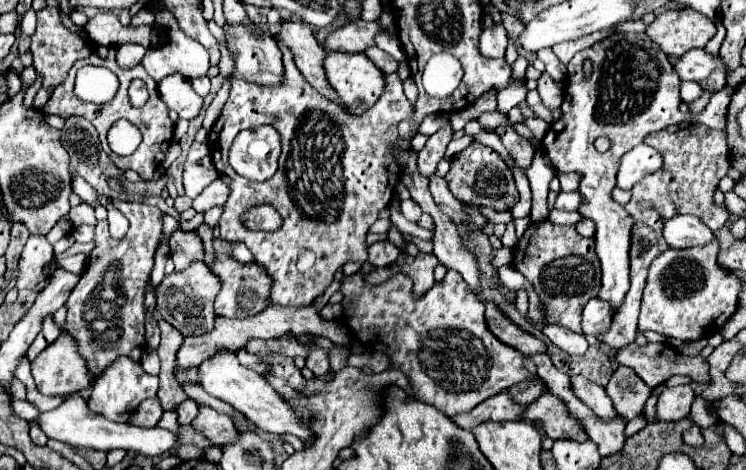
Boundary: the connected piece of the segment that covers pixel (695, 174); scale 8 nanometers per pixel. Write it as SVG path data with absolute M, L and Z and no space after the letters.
M688 124L676 134L670 134L666 130L654 132L644 142L662 154L664 166L658 172L646 176L642 182L638 182L632 188L632 200L626 206L630 216L636 220L632 230L632 250L630 250L632 286L624 298L624 304L614 316L616 320L610 326L610 330L606 330L604 334L596 334L596 340L600 344L606 344L614 350L628 346L636 338L636 322L640 314L640 300L642 300L642 290L646 286L648 266L658 254L668 250L668 244L662 238L664 222L676 214L692 214L698 216L712 232L716 232L730 218L726 208L718 208L712 202L720 178L724 178L730 168L730 150L726 146L726 134L722 130L712 130L704 124Z

